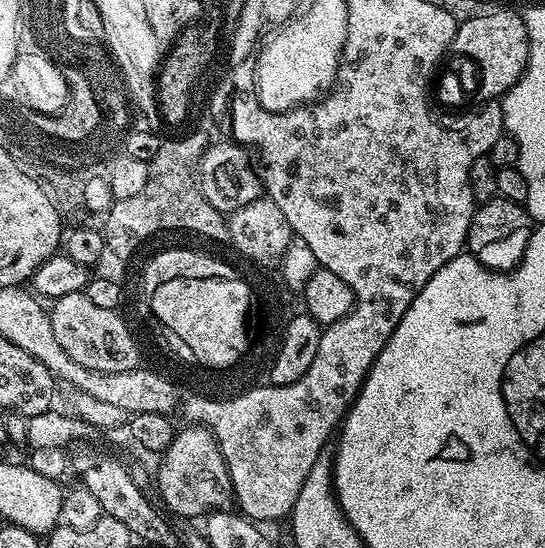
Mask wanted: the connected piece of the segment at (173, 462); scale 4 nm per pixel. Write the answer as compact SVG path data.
M185 426L174 435L173 440L160 455L158 468L155 468L155 488L161 496L160 503L164 504L177 516L204 517L210 512L228 509L234 503L233 487L229 478L229 471L225 466L225 459L217 449L217 440L212 432L200 426Z

